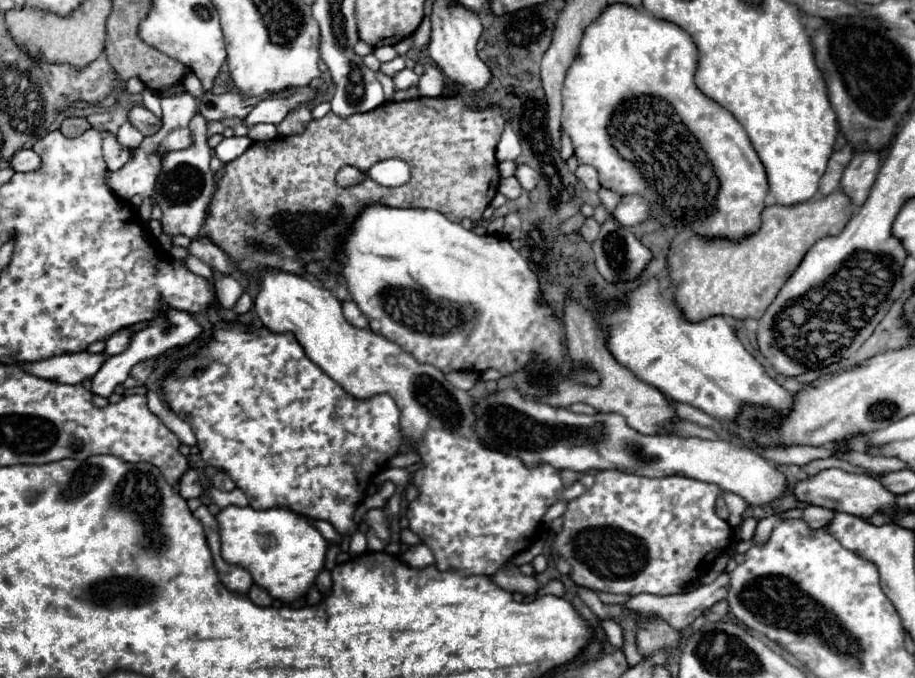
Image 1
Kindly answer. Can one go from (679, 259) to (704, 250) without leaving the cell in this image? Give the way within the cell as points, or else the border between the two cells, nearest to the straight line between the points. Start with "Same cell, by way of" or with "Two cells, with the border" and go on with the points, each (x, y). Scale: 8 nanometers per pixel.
Same cell, by way of (691, 253)

